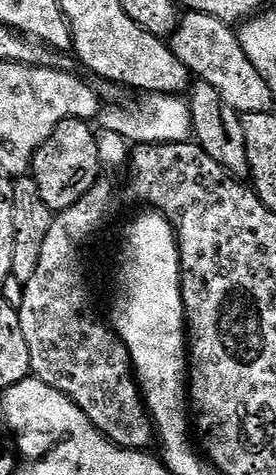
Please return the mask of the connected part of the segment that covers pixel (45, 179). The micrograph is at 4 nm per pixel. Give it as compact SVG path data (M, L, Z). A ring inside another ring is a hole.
M79 118L57 124L53 136L49 136L33 160L30 173L41 192L41 200L45 200L53 212L73 208L73 204L77 204L77 200L81 200L81 196L85 196L85 192L89 192L100 181L97 134L91 128L91 122L82 122Z

